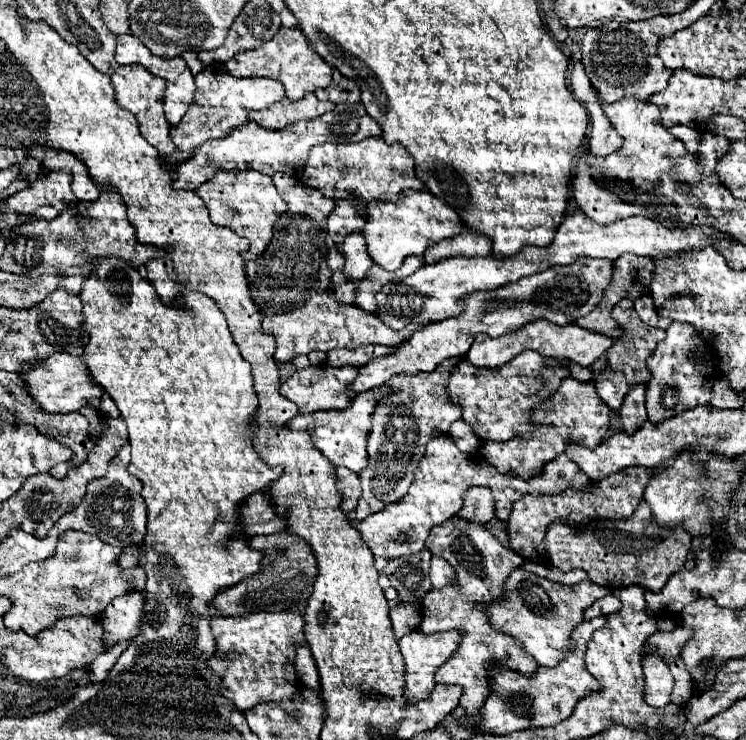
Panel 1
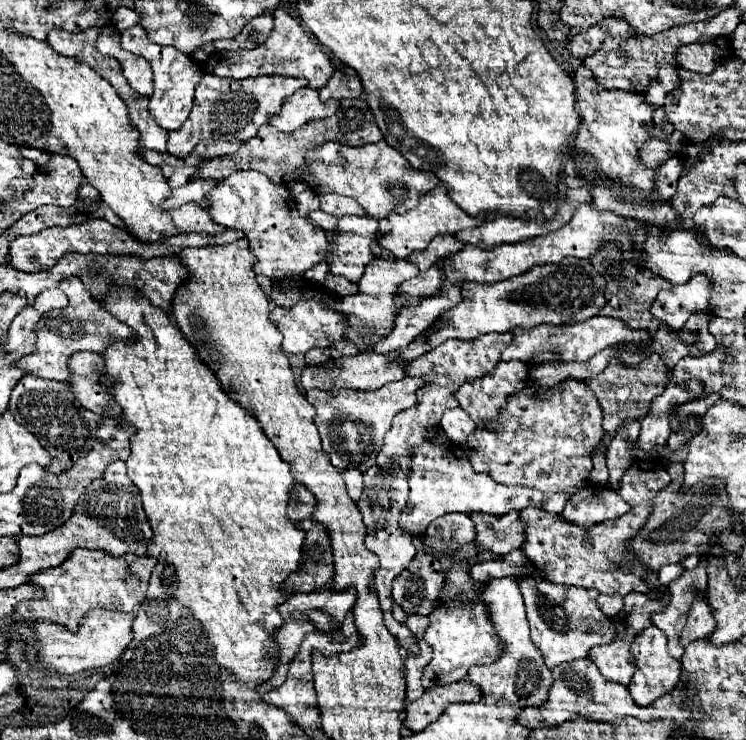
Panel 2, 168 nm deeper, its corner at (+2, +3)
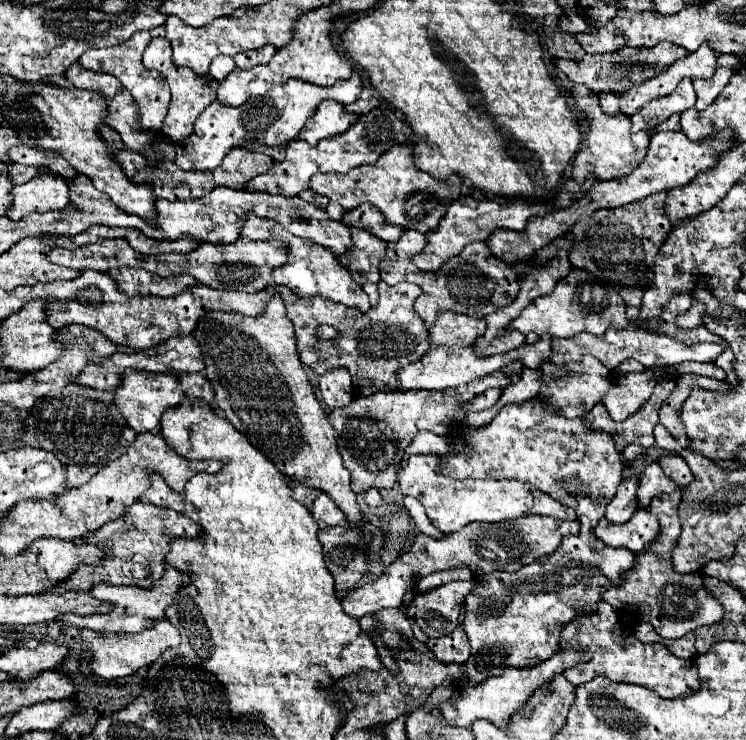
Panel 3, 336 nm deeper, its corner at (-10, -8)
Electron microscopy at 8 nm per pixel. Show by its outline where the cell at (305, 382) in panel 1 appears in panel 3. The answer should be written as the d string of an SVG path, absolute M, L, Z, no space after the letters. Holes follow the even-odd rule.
M442 311L438 315L436 325L430 331L430 349L426 355L422 355L422 359L408 363L406 367L402 367L398 371L398 391L408 391L408 389L448 389L448 387L458 387L458 385L466 385L470 381L482 379L494 371L498 371L500 367L504 367L506 363L520 359L526 367L538 367L542 365L548 357L550 357L550 335L540 337L534 345L524 343L522 347L508 351L504 355L490 355L490 357L478 357L474 355L472 347L474 341L478 337L484 335L484 319L476 319L476 317L468 317L468 315L458 315L452 311Z

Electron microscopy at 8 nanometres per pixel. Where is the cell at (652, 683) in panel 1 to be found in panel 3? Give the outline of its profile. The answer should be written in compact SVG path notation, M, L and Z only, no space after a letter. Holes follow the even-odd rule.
M600 601L596 611L592 611L590 615L578 615L572 619L572 623L566 623L562 627L560 641L558 641L560 651L590 653L590 661L564 671L564 677L570 683L580 685L596 675L602 675L612 681L642 685L664 699L676 699L700 689L700 679L694 661L676 659L676 655L672 655L662 643L638 641L630 631L622 629L622 623L616 621L616 617L618 617L616 609L606 601Z

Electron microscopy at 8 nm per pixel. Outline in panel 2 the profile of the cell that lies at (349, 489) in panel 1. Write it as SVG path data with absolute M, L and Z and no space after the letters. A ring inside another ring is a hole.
M348 468L342 474L344 474L346 486L348 486L348 494L356 502L360 498L360 494L362 494L362 472L354 470L354 468Z

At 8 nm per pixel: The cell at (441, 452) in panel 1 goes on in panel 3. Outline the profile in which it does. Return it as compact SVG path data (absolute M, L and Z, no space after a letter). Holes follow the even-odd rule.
M410 455L408 465L398 473L398 483L402 495L416 497L430 519L430 523L440 529L442 533L454 533L460 527L480 521L480 523L498 523L498 521L514 521L524 515L550 515L560 521L574 521L576 513L570 507L564 507L550 495L542 493L540 489L516 481L516 479L502 479L502 481L480 481L480 479L454 479L442 475L442 457L440 455Z

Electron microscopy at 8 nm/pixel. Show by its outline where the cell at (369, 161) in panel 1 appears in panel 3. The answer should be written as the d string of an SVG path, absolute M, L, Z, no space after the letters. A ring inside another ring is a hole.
M394 145L374 165L354 167L344 175L316 173L310 181L310 187L344 209L356 209L362 203L376 205L388 223L420 233L438 227L438 221L442 219L448 203L454 199L448 181L436 181L428 173L414 167L410 145Z

